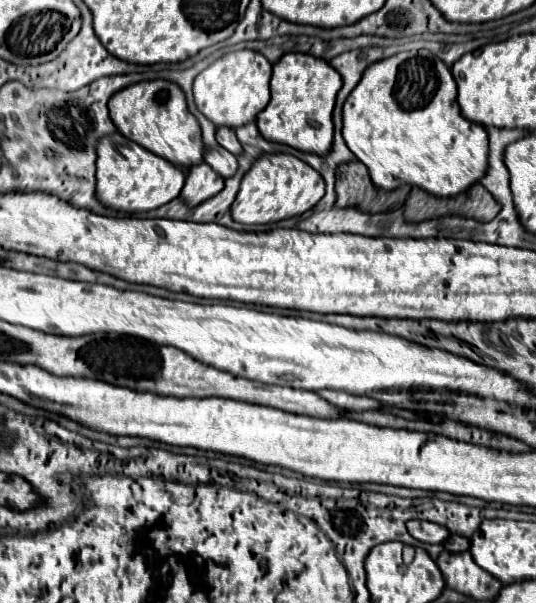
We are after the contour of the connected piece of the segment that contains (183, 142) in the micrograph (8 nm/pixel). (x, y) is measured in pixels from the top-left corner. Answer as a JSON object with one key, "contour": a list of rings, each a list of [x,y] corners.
{"contour":[[[151,80],[127,86],[115,92],[109,100],[109,116],[125,138],[137,142],[145,150],[171,160],[175,166],[195,166],[203,162],[205,146],[201,140],[201,128],[195,116],[187,110],[183,90],[167,80]]]}

